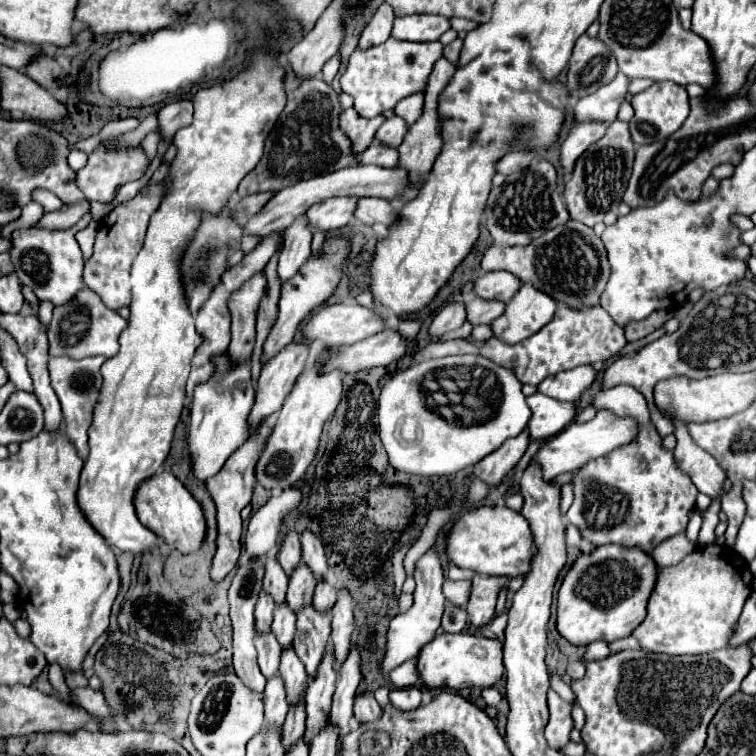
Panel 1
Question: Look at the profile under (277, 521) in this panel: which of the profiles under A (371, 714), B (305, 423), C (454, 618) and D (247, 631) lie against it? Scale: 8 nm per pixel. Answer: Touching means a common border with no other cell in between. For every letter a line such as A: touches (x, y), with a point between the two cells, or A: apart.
A: apart
B: touches (287, 488)
C: apart
D: touches (255, 556)

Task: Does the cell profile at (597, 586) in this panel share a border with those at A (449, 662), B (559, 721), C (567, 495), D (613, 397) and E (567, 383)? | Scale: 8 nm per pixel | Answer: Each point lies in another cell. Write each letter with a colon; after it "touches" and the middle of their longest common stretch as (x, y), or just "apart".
A: apart
B: apart
C: apart
D: touches (625, 546)
E: apart

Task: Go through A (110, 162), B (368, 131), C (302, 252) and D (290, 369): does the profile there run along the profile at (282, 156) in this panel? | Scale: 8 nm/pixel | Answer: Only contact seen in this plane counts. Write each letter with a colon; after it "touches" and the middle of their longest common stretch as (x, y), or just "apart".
A: apart
B: touches (345, 135)
C: apart
D: apart

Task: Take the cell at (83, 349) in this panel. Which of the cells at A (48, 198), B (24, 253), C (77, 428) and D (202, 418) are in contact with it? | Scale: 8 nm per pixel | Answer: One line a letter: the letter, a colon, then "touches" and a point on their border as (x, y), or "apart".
A: apart
B: touches (70, 299)
C: touches (78, 357)
D: apart

